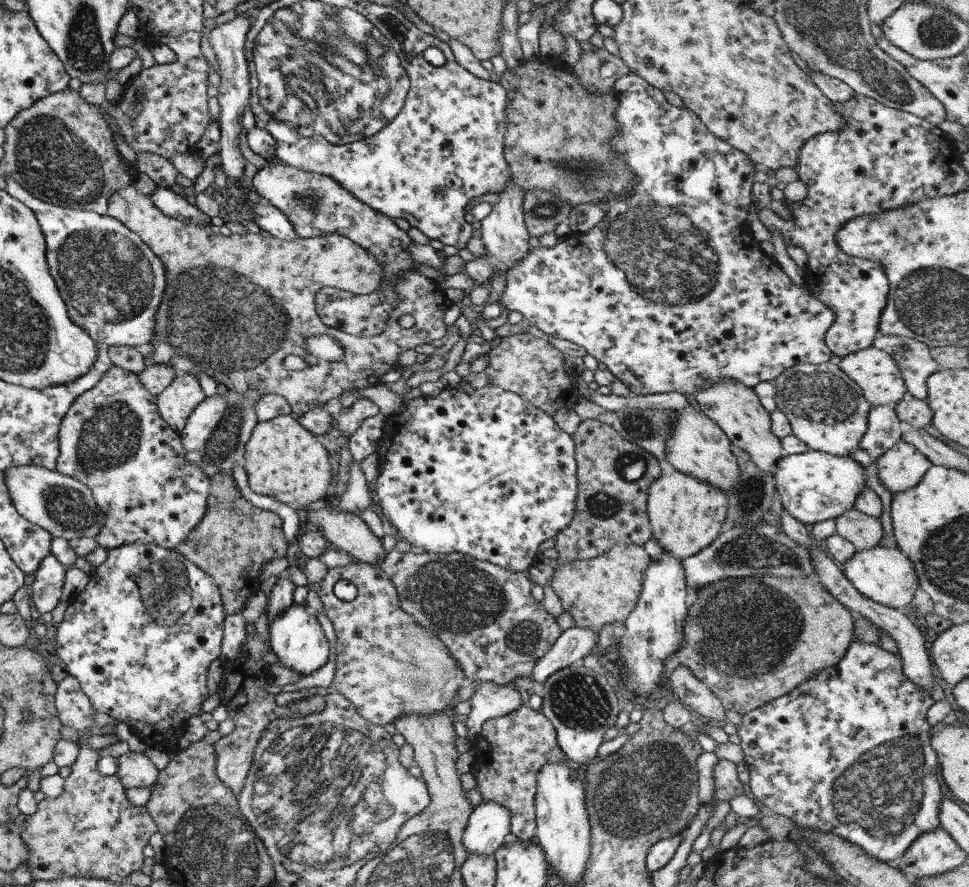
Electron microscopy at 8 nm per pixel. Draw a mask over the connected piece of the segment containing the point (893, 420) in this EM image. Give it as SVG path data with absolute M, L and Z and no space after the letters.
M894 406L872 407L868 415L868 428L851 457L866 469L872 462L877 462L886 450L900 442L901 434L900 420Z

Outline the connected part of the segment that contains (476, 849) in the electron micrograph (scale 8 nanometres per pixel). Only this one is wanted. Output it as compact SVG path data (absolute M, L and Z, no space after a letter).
M481 802L473 808L464 829L462 844L469 854L494 856L510 834L511 814L498 802Z

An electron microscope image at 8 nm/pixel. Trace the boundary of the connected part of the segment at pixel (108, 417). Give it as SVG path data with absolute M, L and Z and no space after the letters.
M112 365L94 388L81 394L72 403L72 406L68 409L66 416L64 416L60 423L58 437L60 456L58 456L57 460L57 471L64 476L79 480L86 488L92 491L98 508L106 514L104 526L100 528L100 534L95 538L99 546L102 546L106 550L114 550L114 548L118 548L123 544L132 543L156 544L156 546L161 546L162 548L175 549L180 542L184 542L188 538L188 534L200 524L200 520L206 514L208 496L210 496L211 477L206 475L200 466L194 466L194 464L190 464L186 460L186 450L182 446L181 435L162 420L162 416L160 416L157 404L155 403L156 397L140 384L140 380L138 380L136 374Z

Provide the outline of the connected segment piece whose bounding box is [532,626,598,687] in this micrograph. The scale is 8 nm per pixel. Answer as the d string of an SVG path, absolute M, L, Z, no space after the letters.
M574 626L562 632L554 646L536 662L532 670L532 680L538 686L544 684L554 672L581 663L598 646L598 637L590 628Z

